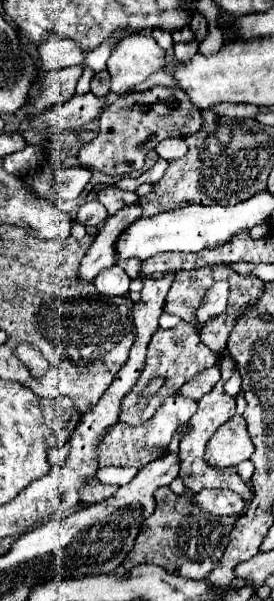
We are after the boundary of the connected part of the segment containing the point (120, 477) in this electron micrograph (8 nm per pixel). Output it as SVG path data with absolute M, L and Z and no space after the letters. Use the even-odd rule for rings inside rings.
M98 468L96 470L96 478L104 484L114 484L114 486L124 486L128 482L132 482L132 478L136 476L136 468Z

